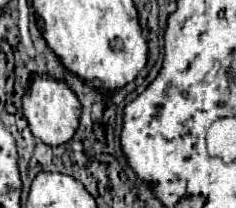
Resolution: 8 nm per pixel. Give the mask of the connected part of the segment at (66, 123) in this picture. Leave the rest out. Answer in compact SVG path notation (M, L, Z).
M33 75L31 85L23 97L23 115L35 139L43 141L45 145L57 147L57 145L65 145L75 135L79 127L81 103L65 83L55 81L49 75Z

